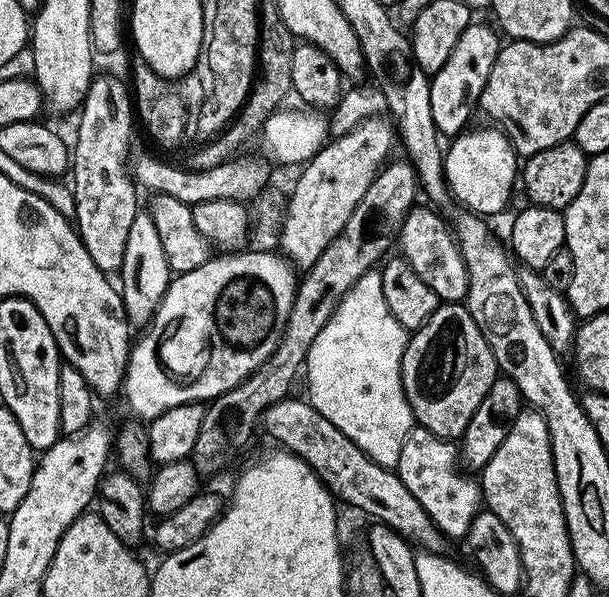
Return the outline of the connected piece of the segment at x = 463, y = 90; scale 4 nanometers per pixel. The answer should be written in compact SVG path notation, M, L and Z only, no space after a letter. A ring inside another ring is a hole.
M473 20L466 32L458 36L458 44L454 44L454 52L450 52L446 64L442 64L442 68L438 68L438 72L431 75L430 116L434 116L436 133L445 139L451 140L457 134L464 133L471 123L468 121L472 118L472 110L474 114L486 88L486 80L490 80L490 68L494 68L494 60L498 60L502 45L497 27L492 26L487 26L480 20Z

